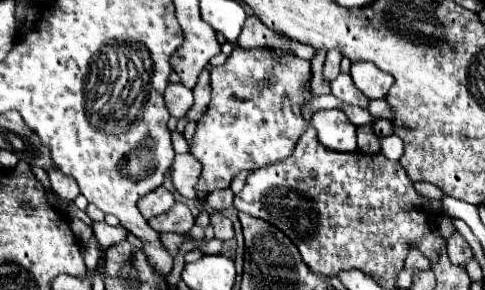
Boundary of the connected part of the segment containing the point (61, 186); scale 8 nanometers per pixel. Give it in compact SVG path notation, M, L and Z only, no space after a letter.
M49 167L47 175L49 175L49 181L51 181L51 189L53 189L59 197L63 197L63 199L67 199L67 201L73 201L73 199L79 195L79 187L77 187L75 179L63 175L63 173L61 173L59 169L55 169L55 167Z

